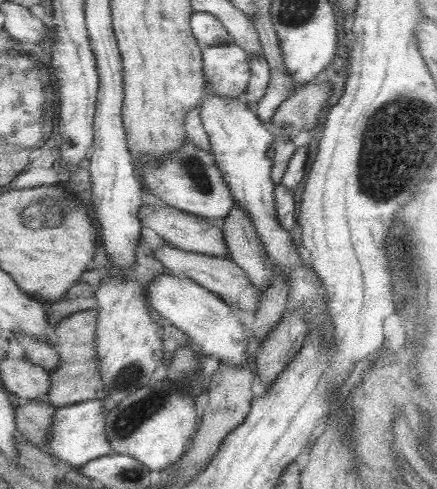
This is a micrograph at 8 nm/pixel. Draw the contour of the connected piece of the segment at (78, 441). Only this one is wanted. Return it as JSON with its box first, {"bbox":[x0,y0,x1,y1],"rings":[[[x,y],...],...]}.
{"bbox":[41,398,111,467],"rings":[[[97,398],[55,408],[49,438],[41,450],[73,467],[80,467],[94,458],[110,455],[111,447],[104,432],[104,414],[102,402]]]}

